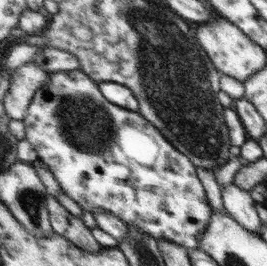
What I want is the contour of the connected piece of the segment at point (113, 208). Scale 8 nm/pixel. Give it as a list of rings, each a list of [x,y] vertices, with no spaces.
[[[83,68],[74,71],[52,73],[51,78],[45,82],[43,88],[38,90],[29,108],[29,115],[24,123],[26,126],[26,139],[33,145],[38,153],[39,160],[49,166],[51,173],[54,174],[56,180],[60,183],[62,190],[83,209],[91,213],[94,213],[95,210],[106,210],[122,218],[126,223],[134,224],[143,229],[143,231],[147,231],[149,235],[155,237],[155,239],[159,239],[159,241],[162,239],[169,240],[191,250],[201,247],[203,237],[205,237],[205,233],[207,233],[207,229],[209,229],[212,223],[215,210],[213,206],[211,206],[211,200],[209,200],[209,196],[207,196],[207,190],[205,190],[205,186],[203,186],[203,182],[201,182],[201,178],[199,178],[197,166],[193,164],[193,160],[191,160],[189,156],[185,156],[184,152],[181,152],[178,147],[171,143],[157,126],[149,126],[149,122],[147,122],[147,118],[143,118],[143,114],[131,112],[131,110],[127,110],[127,108],[122,108],[110,102],[110,99],[107,99],[106,95],[103,94],[100,82],[94,80]]]

